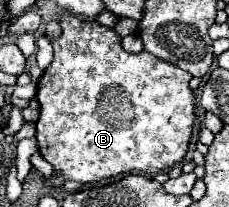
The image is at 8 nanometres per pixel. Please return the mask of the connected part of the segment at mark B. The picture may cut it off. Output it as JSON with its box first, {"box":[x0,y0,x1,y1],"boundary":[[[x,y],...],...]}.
{"box":[37,16,195,188],"boundary":[[[63,16],[59,24],[61,36],[49,38],[55,58],[37,84],[41,114],[37,120],[37,144],[41,156],[55,170],[51,178],[43,178],[45,186],[61,188],[65,180],[91,184],[113,178],[119,180],[129,174],[155,176],[179,164],[189,150],[195,124],[195,96],[189,88],[193,76],[169,62],[157,60],[147,50],[139,54],[125,52],[121,36],[113,28],[77,16]]]}

